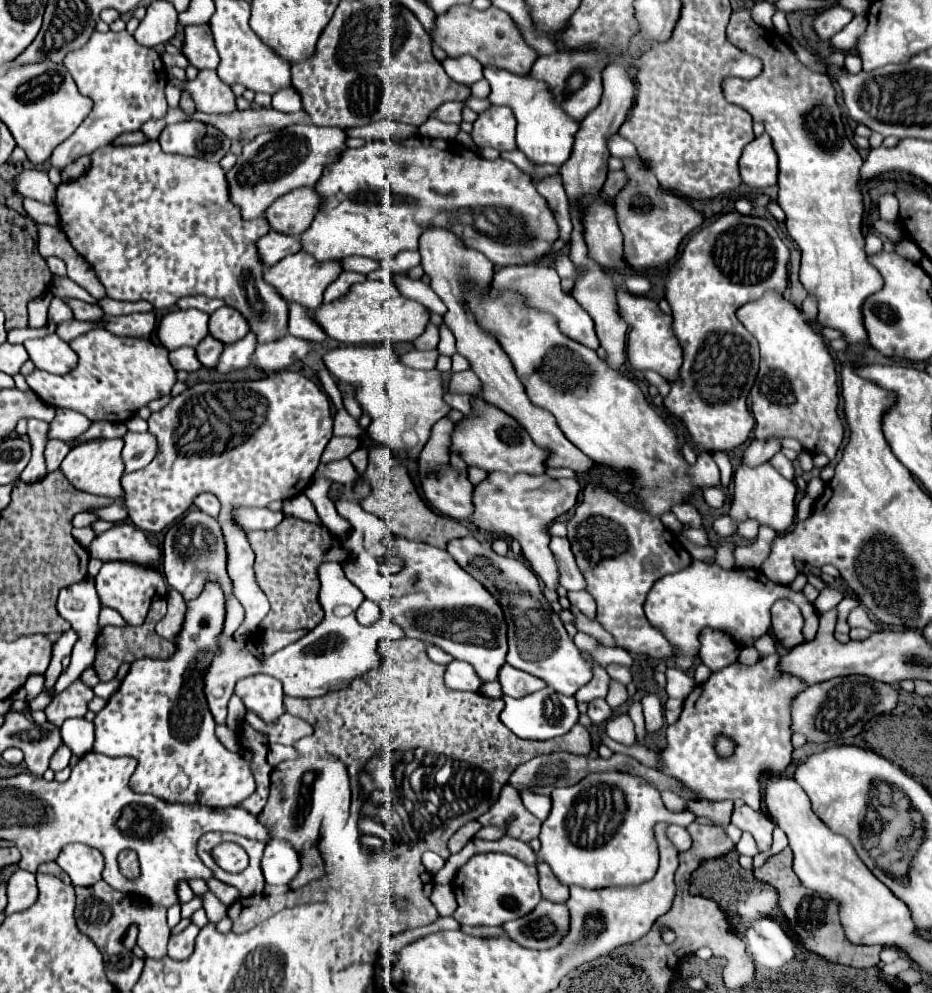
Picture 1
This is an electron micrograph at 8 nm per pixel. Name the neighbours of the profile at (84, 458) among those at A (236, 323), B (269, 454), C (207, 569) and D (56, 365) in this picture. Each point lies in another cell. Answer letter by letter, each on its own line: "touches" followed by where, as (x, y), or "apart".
A: apart
B: touches (121, 486)
C: apart
D: apart

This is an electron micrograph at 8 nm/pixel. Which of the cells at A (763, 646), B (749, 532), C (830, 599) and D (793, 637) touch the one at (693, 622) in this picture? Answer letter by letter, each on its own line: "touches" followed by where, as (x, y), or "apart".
A: touches (759, 637)
B: apart
C: touches (815, 610)
D: touches (797, 607)

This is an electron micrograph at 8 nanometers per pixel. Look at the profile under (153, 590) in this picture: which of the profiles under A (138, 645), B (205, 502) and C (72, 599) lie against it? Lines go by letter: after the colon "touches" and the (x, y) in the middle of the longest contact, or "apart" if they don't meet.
A: touches (147, 613)
B: apart
C: touches (96, 592)

